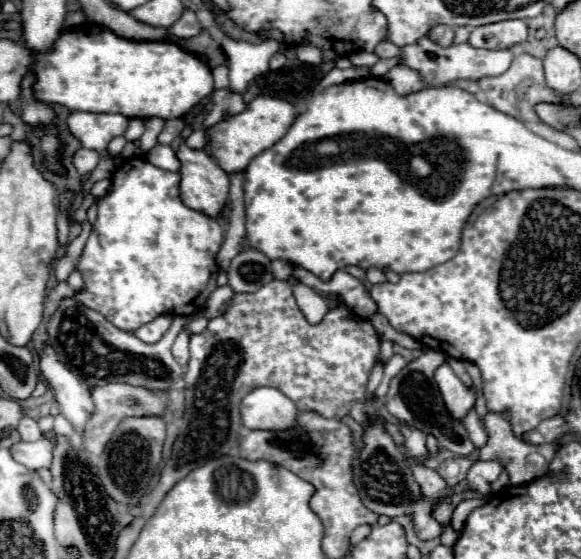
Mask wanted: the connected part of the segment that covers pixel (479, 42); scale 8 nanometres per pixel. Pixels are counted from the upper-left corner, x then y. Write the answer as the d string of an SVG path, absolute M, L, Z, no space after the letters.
M502 20L488 26L476 26L470 34L468 44L476 48L498 50L504 46L514 46L524 42L528 36L528 28L524 20Z

